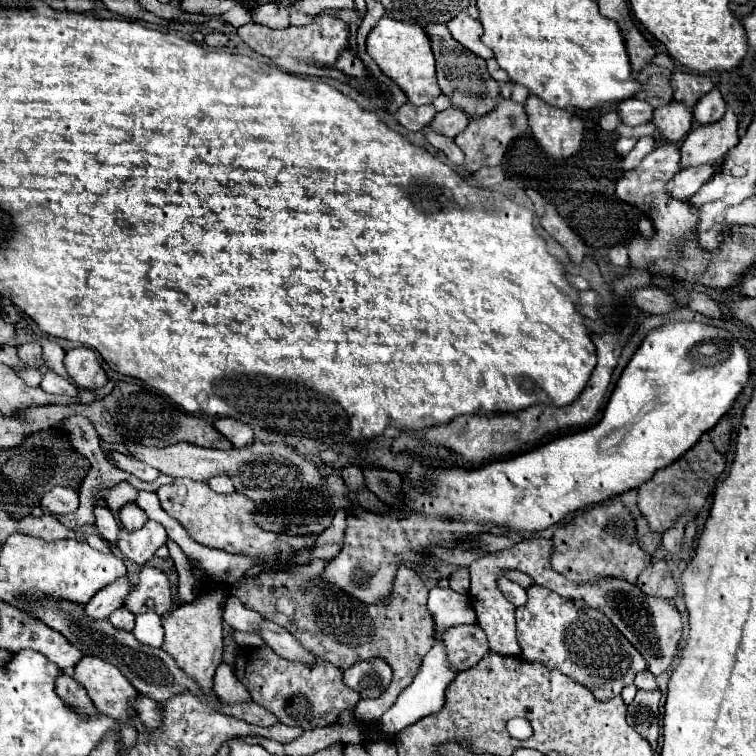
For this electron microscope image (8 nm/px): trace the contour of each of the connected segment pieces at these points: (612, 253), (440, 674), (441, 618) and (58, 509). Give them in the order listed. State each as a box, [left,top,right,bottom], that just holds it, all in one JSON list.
[[608,246,630,268],[376,638,456,734],[428,586,476,630],[42,486,80,514]]

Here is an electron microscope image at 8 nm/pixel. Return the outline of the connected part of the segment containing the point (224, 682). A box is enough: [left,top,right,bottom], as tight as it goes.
[214,664,250,704]

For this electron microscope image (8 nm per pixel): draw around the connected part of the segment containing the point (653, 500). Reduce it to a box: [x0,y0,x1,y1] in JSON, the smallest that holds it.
[638,434,726,532]

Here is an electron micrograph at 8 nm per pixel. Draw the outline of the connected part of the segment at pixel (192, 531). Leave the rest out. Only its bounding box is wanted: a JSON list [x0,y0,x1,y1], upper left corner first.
[158,478,316,570]

